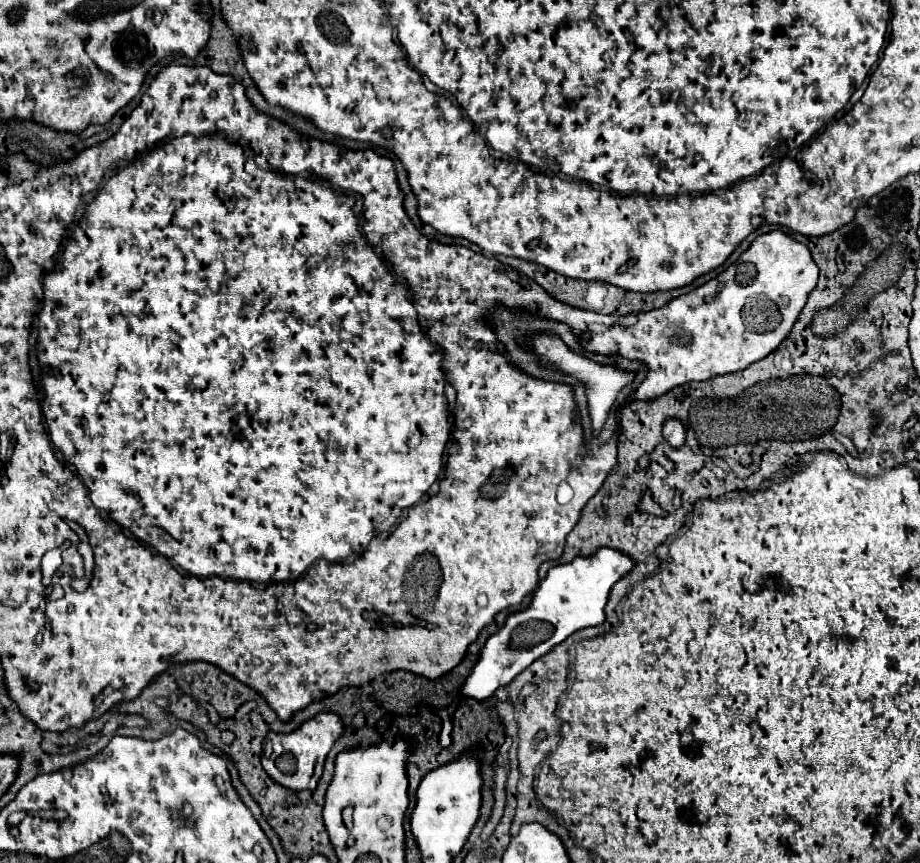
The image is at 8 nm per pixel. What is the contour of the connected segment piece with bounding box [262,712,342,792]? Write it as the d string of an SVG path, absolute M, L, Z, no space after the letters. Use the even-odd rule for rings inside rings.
M320 712L316 714L314 718L306 720L300 728L296 728L294 732L288 732L288 734L278 734L278 732L268 732L266 736L266 742L272 744L272 754L268 758L262 758L262 766L264 770L270 774L270 778L274 778L278 784L294 790L294 792L300 792L300 790L314 790L320 776L322 776L322 768L324 768L324 760L330 752L330 748L334 746L334 742L338 740L338 736L342 734L342 720L338 714L334 712ZM284 752L292 752L298 760L298 770L294 774L284 774L276 768L276 758L278 754L284 754Z

